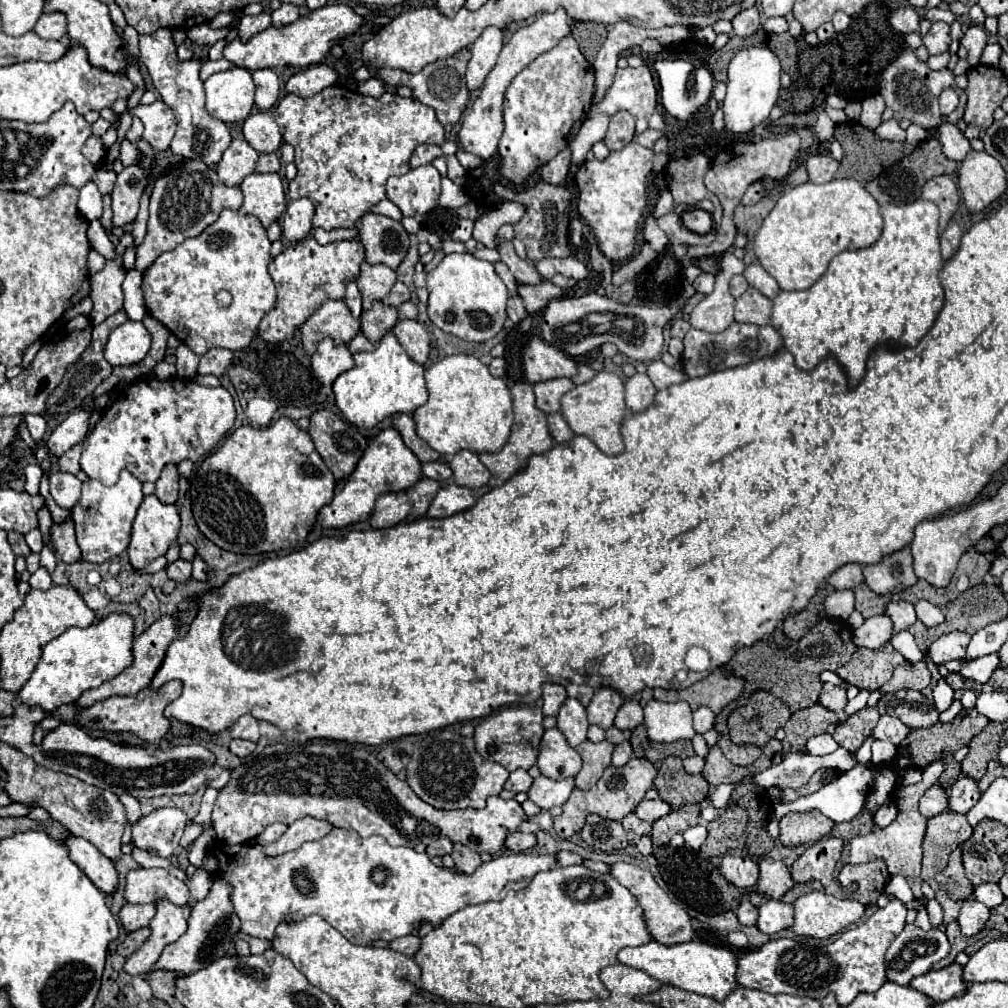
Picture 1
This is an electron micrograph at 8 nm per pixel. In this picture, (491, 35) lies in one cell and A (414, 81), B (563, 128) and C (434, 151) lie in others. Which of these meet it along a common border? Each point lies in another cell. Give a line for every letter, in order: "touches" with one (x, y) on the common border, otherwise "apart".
A: touches (465, 71)
B: apart
C: apart

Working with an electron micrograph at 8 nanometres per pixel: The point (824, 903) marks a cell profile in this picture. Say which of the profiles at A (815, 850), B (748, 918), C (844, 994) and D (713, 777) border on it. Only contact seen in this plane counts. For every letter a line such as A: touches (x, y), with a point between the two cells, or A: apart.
A: touches (835, 896)
B: apart
C: touches (845, 929)
D: apart

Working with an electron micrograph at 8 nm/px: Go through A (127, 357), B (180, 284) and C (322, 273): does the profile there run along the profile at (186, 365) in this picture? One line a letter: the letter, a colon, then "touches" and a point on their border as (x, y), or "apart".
A: apart
B: touches (190, 348)
C: apart

